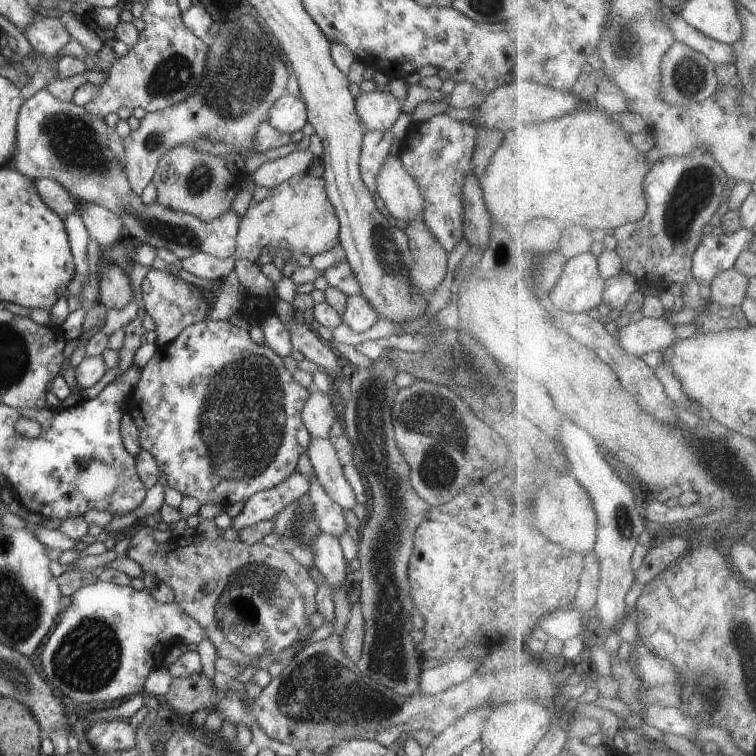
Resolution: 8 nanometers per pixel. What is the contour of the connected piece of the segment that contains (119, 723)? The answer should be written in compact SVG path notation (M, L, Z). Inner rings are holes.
M142 706L128 722L120 718L92 722L91 727L85 730L86 742L100 754L113 751L121 751L125 754L128 751L135 751L137 730L149 709L150 707Z

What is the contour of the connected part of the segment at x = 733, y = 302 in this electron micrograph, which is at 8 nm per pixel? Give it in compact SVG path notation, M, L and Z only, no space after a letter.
M736 267L724 270L710 284L712 293L710 299L722 306L743 307L749 297L750 280L749 276Z

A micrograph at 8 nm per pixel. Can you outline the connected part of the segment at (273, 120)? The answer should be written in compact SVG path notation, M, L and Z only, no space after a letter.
M285 92L270 108L267 121L274 130L290 135L304 128L308 122L307 112L302 97Z

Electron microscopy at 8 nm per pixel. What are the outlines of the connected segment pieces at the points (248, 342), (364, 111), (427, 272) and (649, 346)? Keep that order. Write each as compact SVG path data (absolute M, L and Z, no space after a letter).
M205 320L182 330L172 342L163 345L159 348L159 353L154 354L148 360L147 364L142 367L142 374L138 379L138 384L136 384L129 396L129 400L126 402L125 411L130 414L138 429L142 450L146 450L151 454L156 460L160 472L166 475L166 486L175 488L182 496L196 498L202 506L208 503L226 506L239 500L245 503L257 492L278 486L296 471L298 460L306 452L311 440L310 433L306 430L304 422L302 422L301 414L304 404L312 396L312 391L313 389L311 388L300 386L292 378L291 372L284 367L282 358L278 354L274 354L274 351L270 350L268 346L256 344L250 338L248 330L234 326L230 321L212 322L212 320Z
M387 90L360 92L355 99L356 114L369 131L390 131L403 112L403 104Z
M423 218L406 222L404 232L412 256L410 282L417 286L418 294L428 300L438 290L448 272L448 251L442 248L438 239L428 230Z
M637 316L629 325L619 329L622 348L634 356L644 357L648 352L663 352L679 339L673 322L666 318Z

